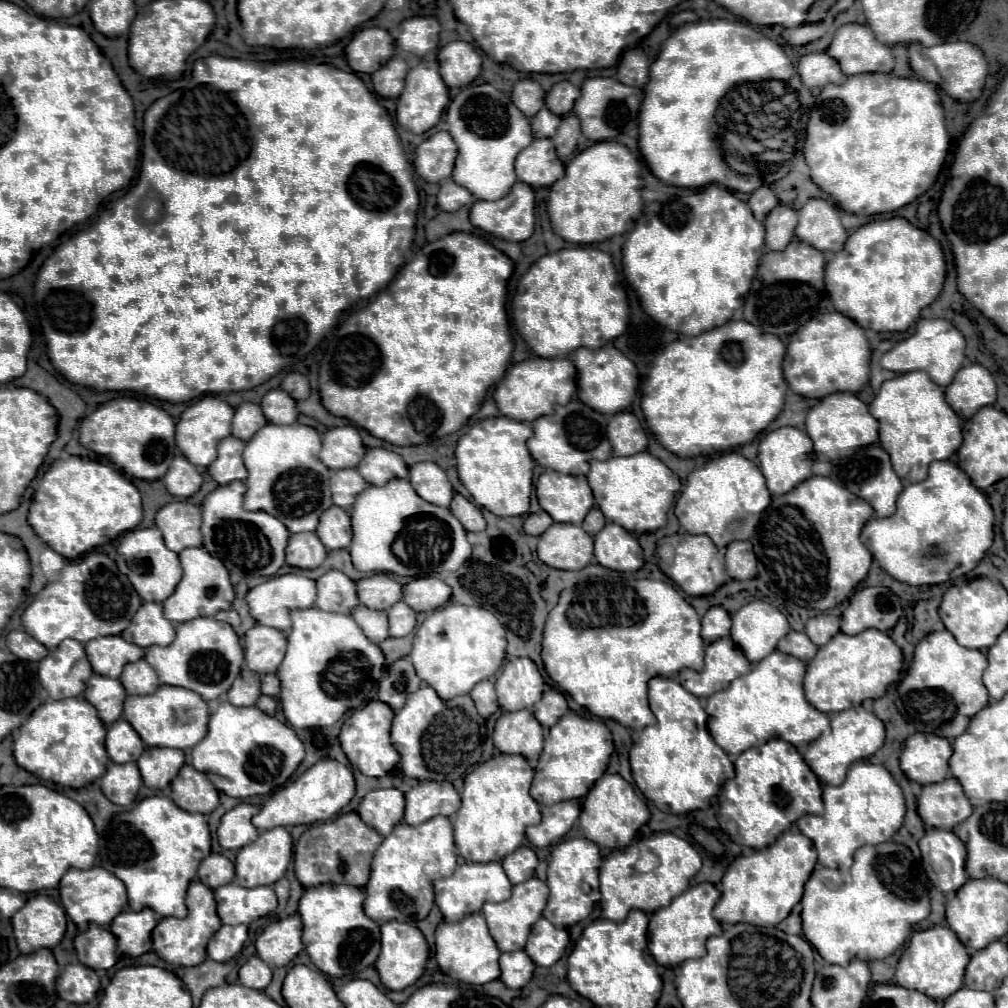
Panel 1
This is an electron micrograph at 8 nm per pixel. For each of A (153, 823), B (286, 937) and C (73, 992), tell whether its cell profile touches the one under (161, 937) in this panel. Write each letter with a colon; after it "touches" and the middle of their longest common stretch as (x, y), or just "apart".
A: touches (185, 904)
B: apart
C: apart

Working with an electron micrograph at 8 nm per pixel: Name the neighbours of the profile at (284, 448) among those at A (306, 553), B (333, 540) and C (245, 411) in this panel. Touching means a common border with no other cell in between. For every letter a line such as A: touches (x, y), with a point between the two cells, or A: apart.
A: touches (302, 531)
B: touches (323, 512)
C: touches (256, 432)

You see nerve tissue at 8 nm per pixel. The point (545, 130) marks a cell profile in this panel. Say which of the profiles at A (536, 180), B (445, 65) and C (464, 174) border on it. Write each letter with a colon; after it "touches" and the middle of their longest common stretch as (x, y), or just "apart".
A: touches (542, 137)
B: apart
C: touches (531, 129)

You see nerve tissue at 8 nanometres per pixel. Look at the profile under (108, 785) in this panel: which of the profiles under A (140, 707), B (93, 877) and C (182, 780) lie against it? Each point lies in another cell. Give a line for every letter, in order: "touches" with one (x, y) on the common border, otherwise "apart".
A: apart
B: apart
C: apart

